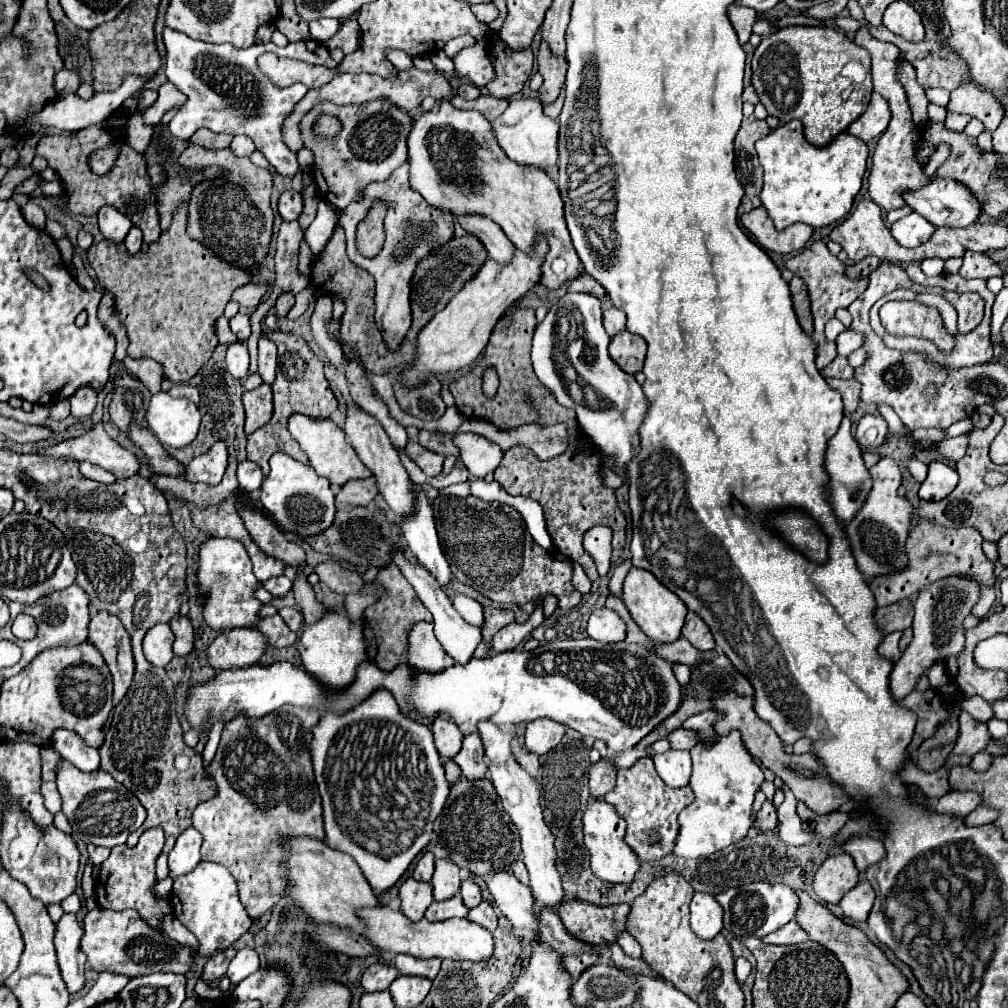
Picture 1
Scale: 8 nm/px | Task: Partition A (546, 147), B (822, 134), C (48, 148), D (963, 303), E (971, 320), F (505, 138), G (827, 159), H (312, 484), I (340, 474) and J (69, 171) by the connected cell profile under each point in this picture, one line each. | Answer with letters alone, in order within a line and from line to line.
A F
B
C J
D E
G
H
I

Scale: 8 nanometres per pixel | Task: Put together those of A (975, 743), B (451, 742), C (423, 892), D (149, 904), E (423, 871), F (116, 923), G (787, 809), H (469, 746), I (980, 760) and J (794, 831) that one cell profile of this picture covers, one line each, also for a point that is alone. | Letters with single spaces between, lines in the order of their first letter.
A
B
C
D
E
F
G J
H
I

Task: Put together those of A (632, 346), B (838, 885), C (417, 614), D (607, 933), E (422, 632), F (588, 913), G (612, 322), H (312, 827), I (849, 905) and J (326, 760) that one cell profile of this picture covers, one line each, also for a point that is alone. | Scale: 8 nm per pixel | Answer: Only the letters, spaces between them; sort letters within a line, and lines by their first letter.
A
B
C
D F
E
G
H
I
J

